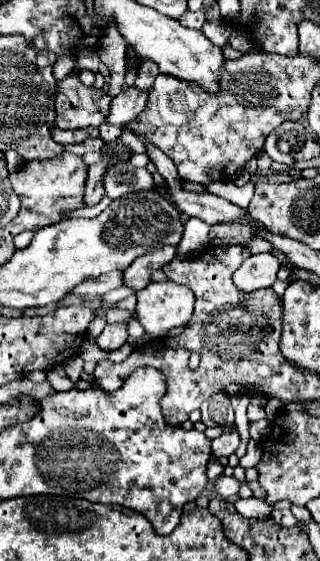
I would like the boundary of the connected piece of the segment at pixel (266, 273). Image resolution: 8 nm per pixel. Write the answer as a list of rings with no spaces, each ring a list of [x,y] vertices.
[[[266,252],[266,254],[254,254],[234,272],[232,280],[236,288],[244,292],[254,292],[260,288],[270,288],[276,280],[276,274],[280,270],[278,260]]]

